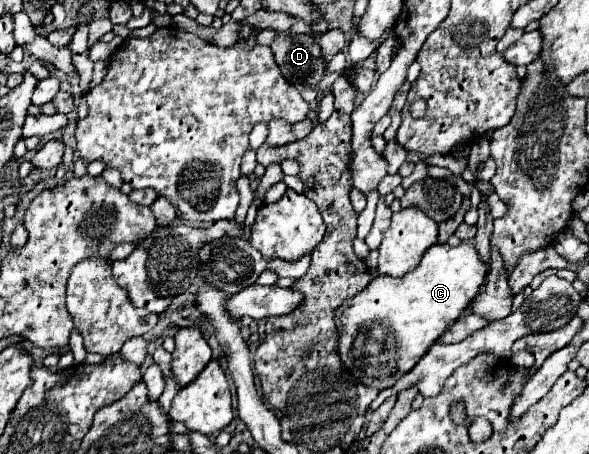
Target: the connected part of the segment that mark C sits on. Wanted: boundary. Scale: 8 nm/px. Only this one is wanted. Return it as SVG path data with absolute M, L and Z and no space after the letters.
M460 243L458 247L450 245L432 245L428 253L424 253L422 261L402 277L376 275L368 287L356 297L348 299L336 311L336 325L340 333L340 357L342 363L354 377L376 389L392 387L402 375L414 369L422 355L440 339L440 335L470 307L480 287L486 281L490 267L480 259L476 247L472 243Z

